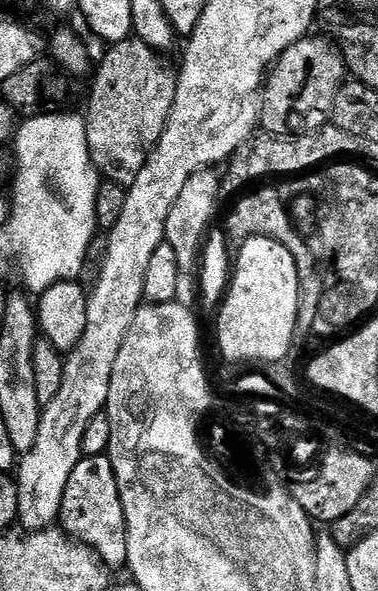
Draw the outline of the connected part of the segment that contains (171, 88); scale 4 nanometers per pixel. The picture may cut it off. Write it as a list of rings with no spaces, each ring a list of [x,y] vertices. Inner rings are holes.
[[[133,35],[125,41],[109,45],[106,50],[105,58],[97,69],[97,78],[93,81],[93,94],[89,97],[89,113],[84,114],[87,143],[98,174],[106,182],[114,181],[117,185],[128,187],[135,183],[139,171],[143,171],[167,127],[169,112],[175,103],[177,73],[161,58],[164,56],[158,50],[137,40]]]

